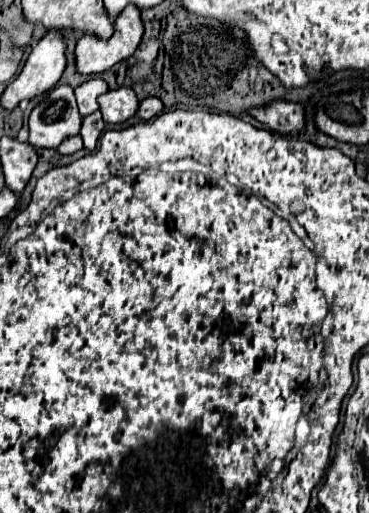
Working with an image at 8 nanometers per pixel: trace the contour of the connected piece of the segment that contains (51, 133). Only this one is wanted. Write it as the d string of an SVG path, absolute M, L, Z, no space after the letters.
M57 85L29 115L29 143L33 147L55 149L65 137L79 135L83 117L77 111L73 89Z

